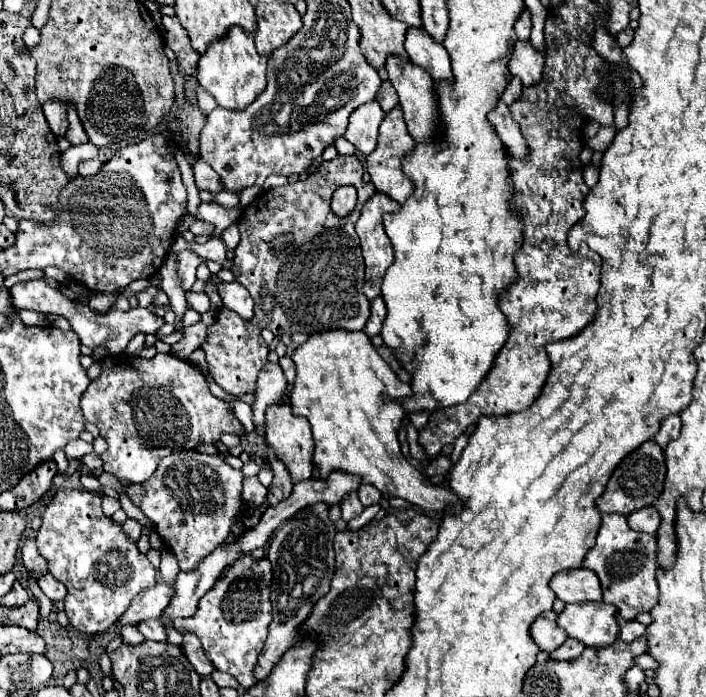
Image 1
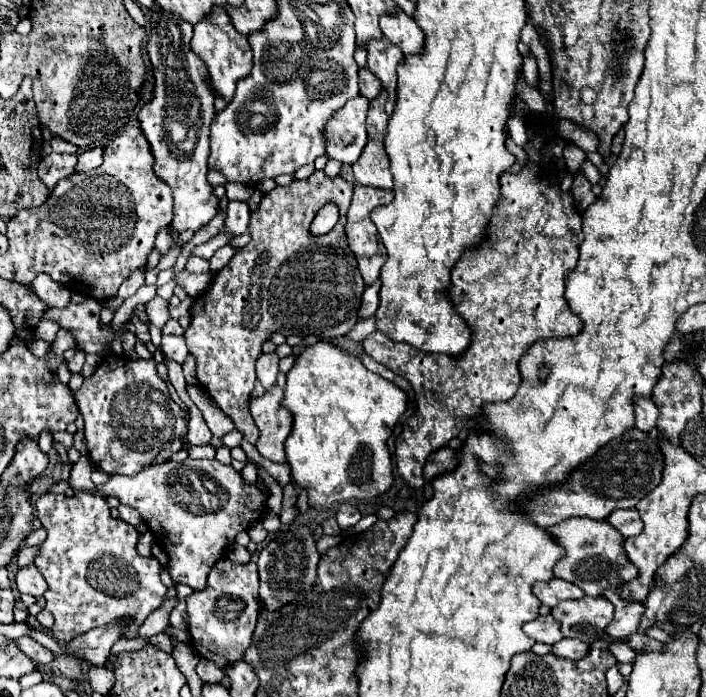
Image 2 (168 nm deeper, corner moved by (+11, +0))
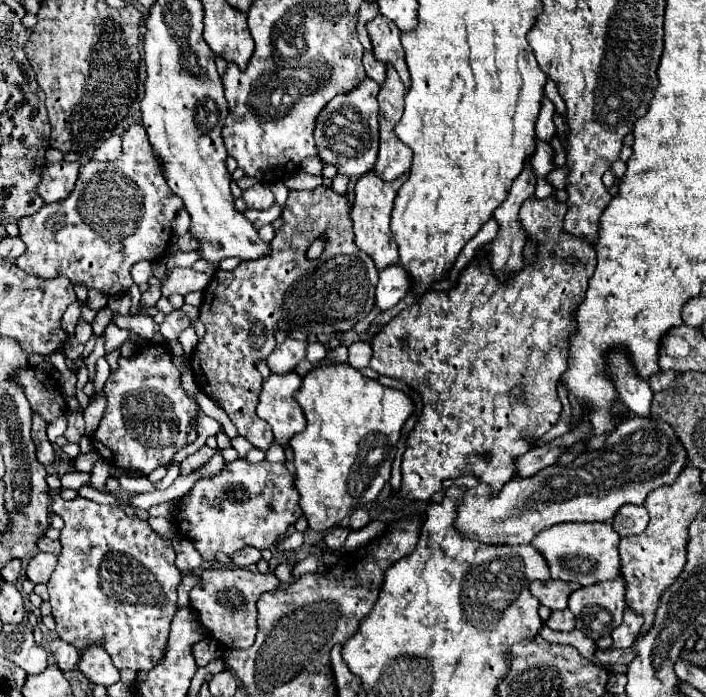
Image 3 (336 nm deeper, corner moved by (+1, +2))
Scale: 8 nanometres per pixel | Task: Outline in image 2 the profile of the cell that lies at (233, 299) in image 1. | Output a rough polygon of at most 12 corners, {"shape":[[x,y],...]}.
{"shape":[[176,274],[176,282],[188,296],[198,298],[210,290],[212,274]]}

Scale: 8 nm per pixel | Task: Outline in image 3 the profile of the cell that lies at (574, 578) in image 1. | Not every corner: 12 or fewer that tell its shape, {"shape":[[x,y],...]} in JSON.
{"shape":[[546,580],[530,584],[530,592],[550,610],[564,610],[576,582]]}

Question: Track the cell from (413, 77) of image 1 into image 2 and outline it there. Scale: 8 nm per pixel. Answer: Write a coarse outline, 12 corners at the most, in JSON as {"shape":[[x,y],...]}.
{"shape":[[388,38],[368,42],[368,68],[396,106],[396,68],[404,60]]}

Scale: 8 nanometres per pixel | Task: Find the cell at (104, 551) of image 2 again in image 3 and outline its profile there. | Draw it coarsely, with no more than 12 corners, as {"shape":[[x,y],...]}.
{"shape":[[52,496],[58,636],[164,660],[182,572],[118,506]]}

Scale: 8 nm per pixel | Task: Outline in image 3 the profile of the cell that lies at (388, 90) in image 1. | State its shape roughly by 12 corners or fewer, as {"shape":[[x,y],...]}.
{"shape":[[364,52],[366,74],[378,84],[386,76],[386,66],[372,52]]}

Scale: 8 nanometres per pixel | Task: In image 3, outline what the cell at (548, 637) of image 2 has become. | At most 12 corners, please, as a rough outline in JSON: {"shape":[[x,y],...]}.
{"shape":[[554,610],[546,622],[548,628],[568,632],[576,626],[574,614]]}

